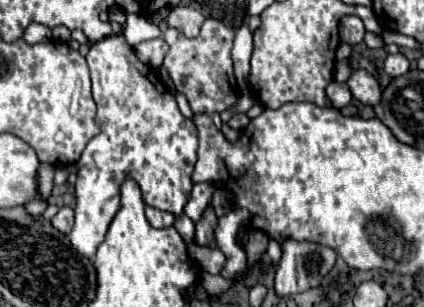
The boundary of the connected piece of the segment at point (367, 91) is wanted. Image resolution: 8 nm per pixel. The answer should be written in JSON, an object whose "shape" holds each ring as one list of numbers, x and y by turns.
{"shape":[[356,70,350,78,348,78,348,86,352,90,352,96,356,100,360,100,362,104,378,104,382,98,382,90,380,84,376,82,376,78,372,74,368,74,366,70]]}

